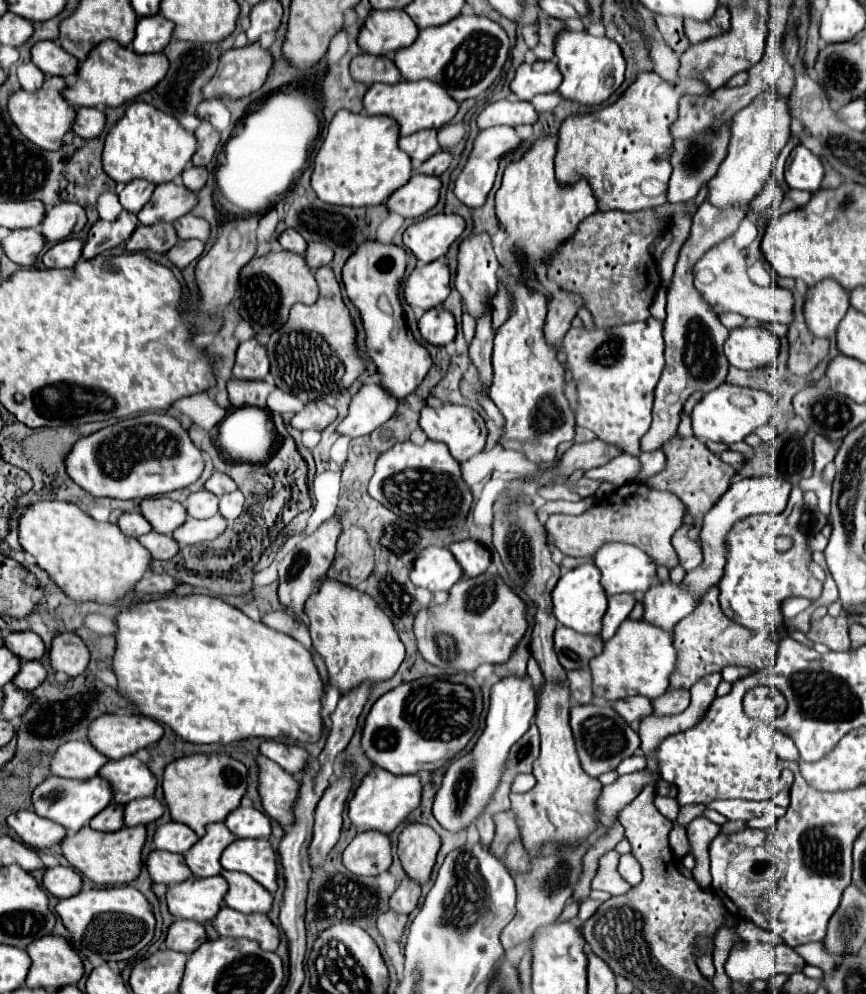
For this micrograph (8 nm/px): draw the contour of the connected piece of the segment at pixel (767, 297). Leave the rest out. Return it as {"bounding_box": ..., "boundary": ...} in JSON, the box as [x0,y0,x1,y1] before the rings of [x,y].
{"bounding_box":[693,237,793,325],"boundary":[[[733,237],[713,245],[693,267],[693,285],[701,293],[703,301],[713,307],[713,313],[739,313],[747,319],[755,319],[757,323],[783,323],[789,325],[793,321],[793,295],[789,289],[779,287],[775,281],[767,287],[755,285],[747,275],[747,255],[739,249]]]}

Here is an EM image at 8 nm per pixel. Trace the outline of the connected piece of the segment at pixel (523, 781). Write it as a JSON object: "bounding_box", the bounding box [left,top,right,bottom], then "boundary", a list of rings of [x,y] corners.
{"bounding_box":[511,775,535,793],"boundary":[[[517,775],[515,781],[513,781],[513,785],[511,785],[511,791],[513,793],[525,793],[533,785],[535,785],[535,777],[533,775]]]}

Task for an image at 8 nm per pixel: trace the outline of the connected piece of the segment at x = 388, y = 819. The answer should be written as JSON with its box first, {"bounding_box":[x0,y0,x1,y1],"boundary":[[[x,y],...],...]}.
{"bounding_box":[349,767,421,833],"boundary":[[[381,767],[369,771],[349,801],[349,817],[357,829],[379,829],[391,833],[401,825],[413,809],[421,803],[421,777],[419,775],[393,775]]]}

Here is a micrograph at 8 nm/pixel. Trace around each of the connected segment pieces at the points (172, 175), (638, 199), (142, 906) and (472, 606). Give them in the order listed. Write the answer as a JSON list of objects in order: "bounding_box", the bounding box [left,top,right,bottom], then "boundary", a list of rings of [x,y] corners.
[{"bounding_box":[103,103,195,185],"boundary":[[[133,103],[125,117],[119,119],[105,137],[103,169],[117,183],[129,183],[133,179],[147,179],[155,185],[169,183],[177,181],[183,169],[191,163],[195,149],[195,135],[183,129],[173,115],[161,113],[147,103]]]},{"bounding_box":[555,73,681,211],"boundary":[[[641,73],[637,81],[619,97],[617,103],[603,107],[595,113],[567,117],[559,129],[559,143],[555,155],[555,177],[561,185],[577,183],[579,179],[589,181],[593,195],[597,197],[597,211],[641,211],[663,205],[667,193],[667,181],[671,175],[669,155],[673,151],[671,125],[677,119],[677,103],[681,95],[673,85],[663,81],[659,75]]]},{"bounding_box":[57,885,155,961],"boundary":[[[131,885],[83,889],[69,899],[61,899],[57,913],[71,933],[75,951],[83,957],[97,953],[105,961],[127,961],[133,959],[143,947],[147,947],[155,935],[153,909],[145,895]]]},{"bounding_box":[415,573,527,671],"boundary":[[[481,573],[453,585],[447,603],[431,605],[415,617],[417,649],[425,661],[453,671],[475,671],[481,663],[505,663],[527,631],[527,605],[497,573]]]}]

